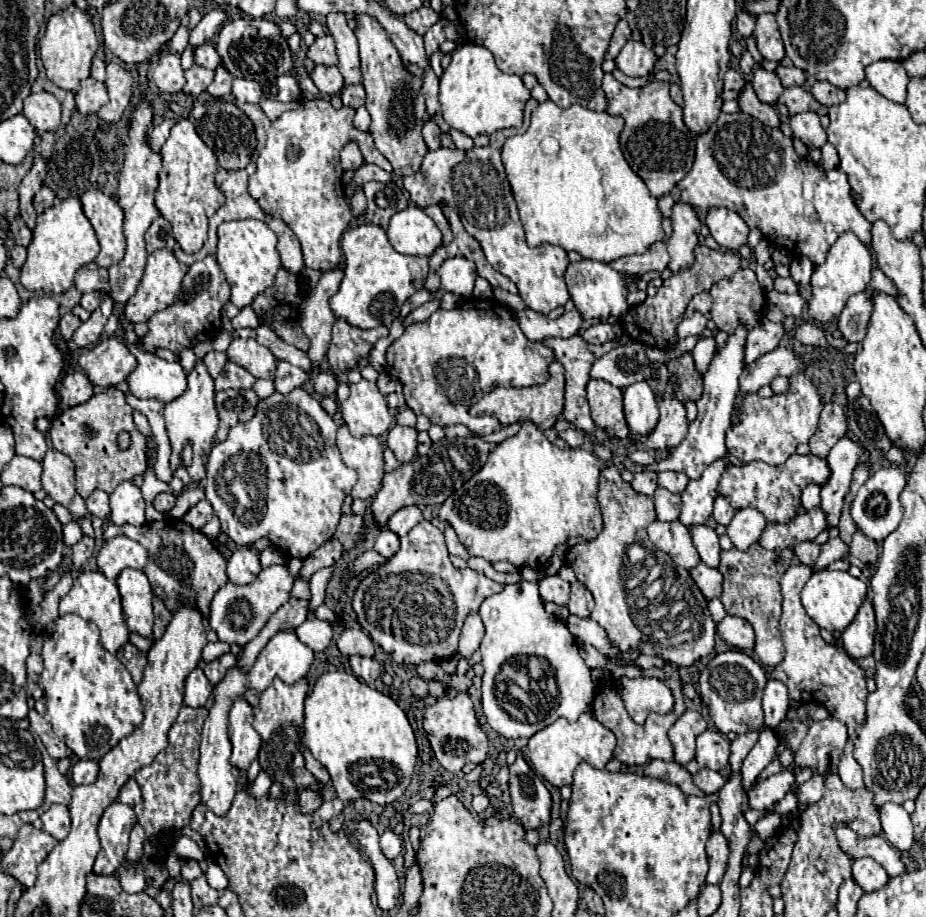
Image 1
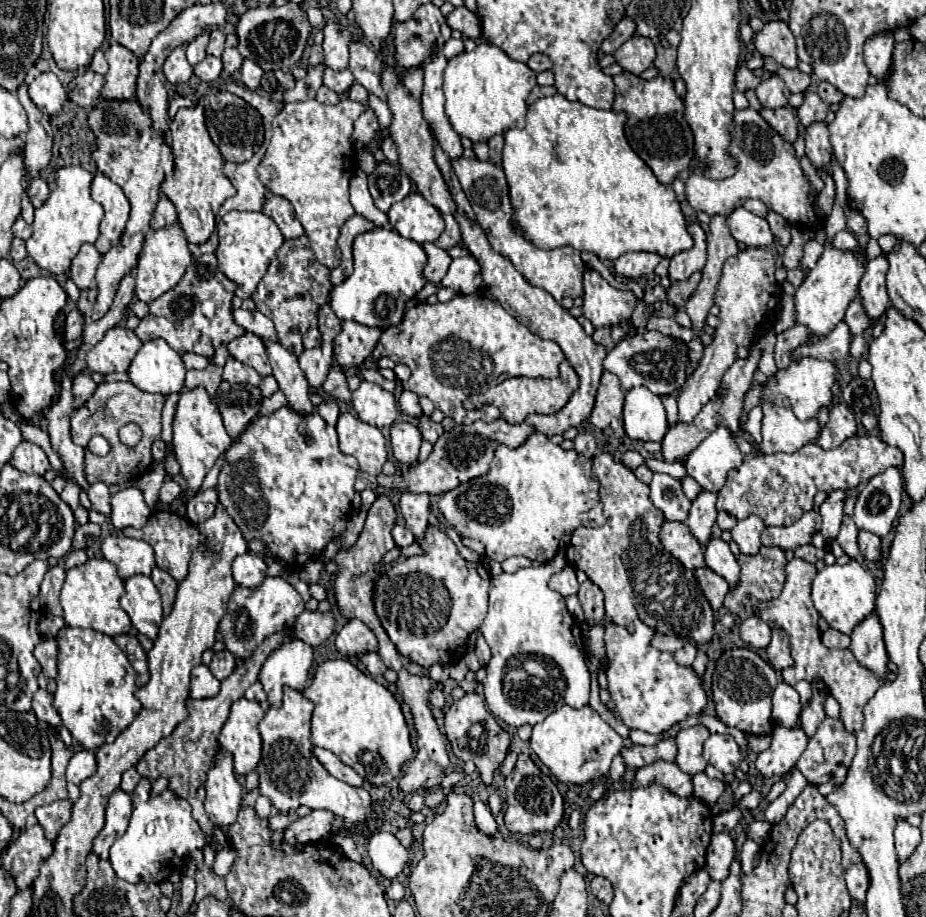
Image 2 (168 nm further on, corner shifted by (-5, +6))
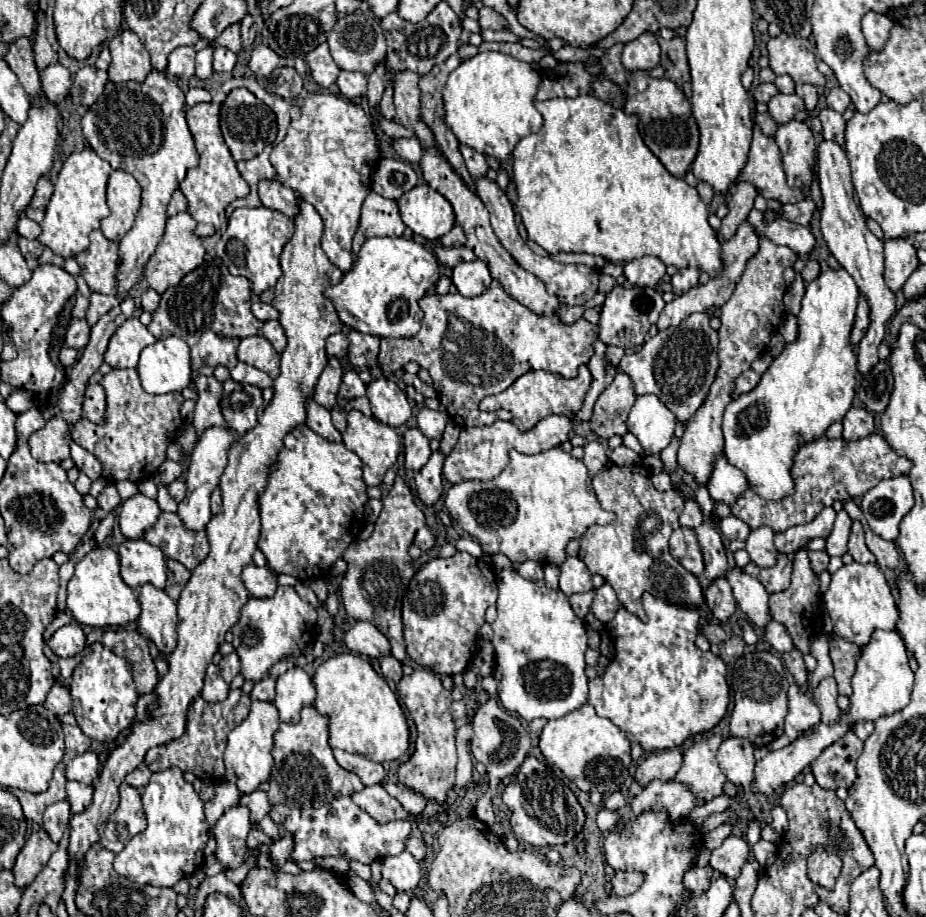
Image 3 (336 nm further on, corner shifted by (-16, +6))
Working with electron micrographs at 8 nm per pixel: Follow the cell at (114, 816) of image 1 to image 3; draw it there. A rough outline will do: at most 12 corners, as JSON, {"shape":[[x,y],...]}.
{"shape":[[120,785],[116,811],[98,827],[104,849],[120,853],[144,831],[140,791]]}

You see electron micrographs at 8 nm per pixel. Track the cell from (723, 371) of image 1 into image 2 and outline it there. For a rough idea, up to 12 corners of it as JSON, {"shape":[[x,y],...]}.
{"shape":[[719,425],[685,459],[687,473],[719,491],[743,455]]}

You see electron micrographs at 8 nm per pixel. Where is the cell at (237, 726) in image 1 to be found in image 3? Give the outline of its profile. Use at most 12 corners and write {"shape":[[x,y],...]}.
{"shape":[[252,701],[228,735],[226,779],[252,793],[270,779],[274,703]]}

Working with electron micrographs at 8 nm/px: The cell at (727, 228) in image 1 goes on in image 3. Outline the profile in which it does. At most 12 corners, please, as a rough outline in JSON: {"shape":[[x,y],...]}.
{"shape":[[750,211],[748,221],[778,245],[798,255],[810,253],[816,237],[810,227],[776,219],[766,223]]}

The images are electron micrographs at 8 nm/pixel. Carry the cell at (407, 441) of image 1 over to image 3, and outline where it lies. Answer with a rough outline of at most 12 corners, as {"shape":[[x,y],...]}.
{"shape":[[420,429],[404,433],[406,469],[420,471],[432,455]]}

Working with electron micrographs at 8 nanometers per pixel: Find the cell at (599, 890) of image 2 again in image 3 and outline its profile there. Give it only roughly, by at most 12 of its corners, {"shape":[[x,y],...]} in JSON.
{"shape":[[616,871],[612,889],[616,895],[632,895],[644,883],[640,871]]}

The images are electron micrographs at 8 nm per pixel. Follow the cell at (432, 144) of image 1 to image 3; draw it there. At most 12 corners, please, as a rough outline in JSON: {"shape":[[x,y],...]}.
{"shape":[[460,147],[470,177],[486,177],[488,163],[484,155],[470,147]]}

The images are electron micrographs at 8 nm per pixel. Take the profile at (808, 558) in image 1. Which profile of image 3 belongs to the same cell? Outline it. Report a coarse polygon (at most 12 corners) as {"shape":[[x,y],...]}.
{"shape":[[808,551],[812,571],[820,575],[828,567],[826,551]]}

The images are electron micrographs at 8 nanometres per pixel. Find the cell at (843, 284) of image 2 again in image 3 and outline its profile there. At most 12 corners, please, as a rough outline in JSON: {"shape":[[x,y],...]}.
{"shape":[[810,281],[798,337],[724,411],[724,455],[762,499],[856,395],[860,291]]}

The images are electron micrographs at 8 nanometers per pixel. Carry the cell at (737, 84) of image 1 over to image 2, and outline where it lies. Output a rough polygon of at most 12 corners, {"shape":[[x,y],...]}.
{"shape":[[743,65],[737,69],[737,91],[755,89],[759,79]]}

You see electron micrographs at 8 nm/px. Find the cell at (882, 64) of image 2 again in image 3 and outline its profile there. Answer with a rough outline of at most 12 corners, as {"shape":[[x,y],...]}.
{"shape":[[868,11],[862,33],[868,47],[884,47],[892,19]]}

